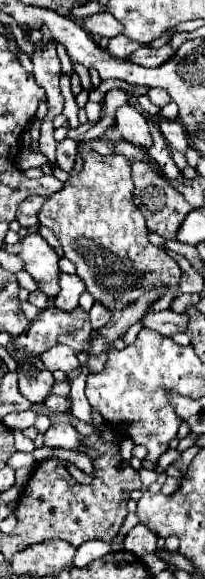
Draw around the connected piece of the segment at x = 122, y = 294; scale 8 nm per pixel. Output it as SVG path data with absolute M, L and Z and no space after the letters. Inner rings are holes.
M80 143L82 159L84 159L84 169L80 175L68 179L64 183L64 189L50 195L44 205L38 211L38 221L40 225L46 225L48 229L54 231L58 237L64 257L70 259L76 265L78 277L86 283L88 293L100 301L104 307L110 311L118 307L126 307L126 303L134 303L142 291L150 291L144 287L136 287L132 283L152 283L152 287L166 287L164 293L178 291L178 281L180 281L180 267L178 263L166 255L160 247L152 245L148 241L148 229L144 223L144 215L140 209L134 205L134 181L132 181L132 171L130 171L130 161L126 157L102 157L88 143Z

